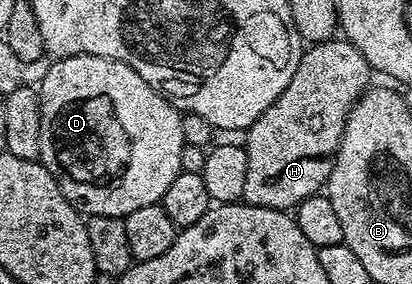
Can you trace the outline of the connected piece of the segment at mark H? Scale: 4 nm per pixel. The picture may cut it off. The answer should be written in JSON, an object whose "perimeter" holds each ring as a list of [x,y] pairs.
{"perimeter":[[[331,39],[329,41],[320,41],[311,44],[302,54],[300,63],[296,67],[296,75],[292,75],[292,83],[288,83],[288,87],[284,87],[284,91],[280,91],[276,103],[272,103],[272,107],[268,107],[268,111],[264,111],[264,115],[260,115],[260,119],[256,119],[256,123],[251,125],[248,130],[247,143],[244,146],[246,154],[248,155],[248,176],[244,182],[242,201],[247,205],[255,205],[256,207],[268,207],[269,209],[290,211],[304,199],[321,194],[326,188],[326,180],[334,166],[332,158],[338,151],[338,143],[342,138],[346,117],[350,114],[350,109],[356,104],[358,98],[366,92],[368,86],[371,84],[370,77],[372,78],[370,64],[364,59],[364,55],[360,55],[360,51],[351,41],[345,39]]]}

